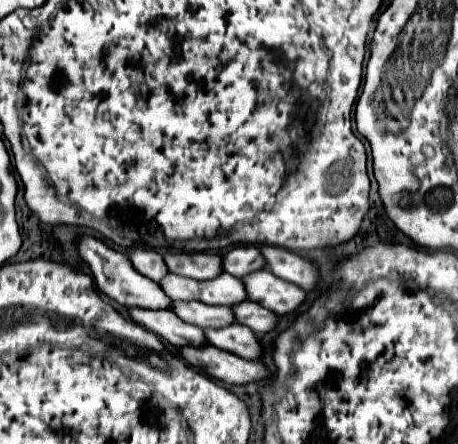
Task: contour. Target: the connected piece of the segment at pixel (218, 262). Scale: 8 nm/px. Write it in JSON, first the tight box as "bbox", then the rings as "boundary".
{"bbox":[164,253,222,279],"boundary":[[[164,253],[170,271],[190,279],[212,279],[222,273],[222,257],[218,253]]]}

